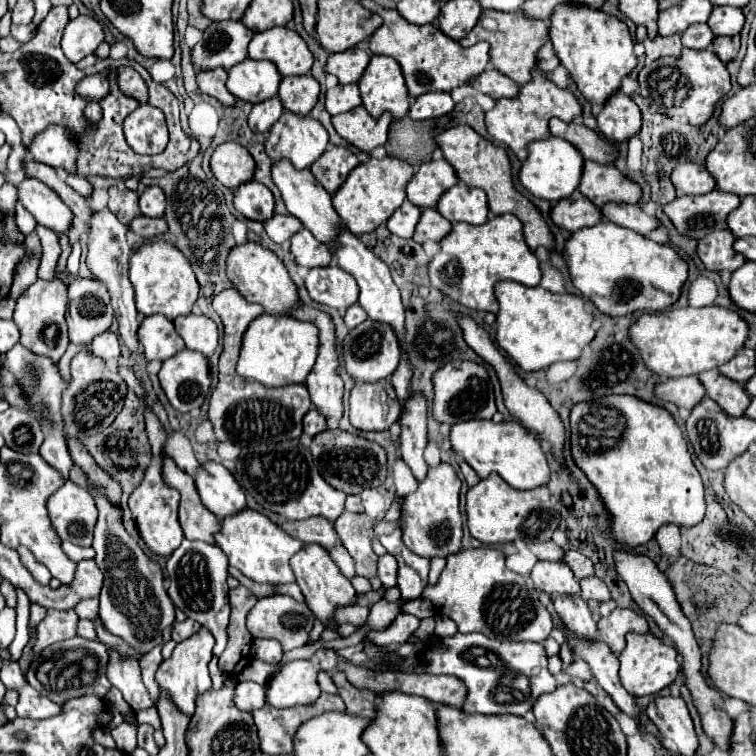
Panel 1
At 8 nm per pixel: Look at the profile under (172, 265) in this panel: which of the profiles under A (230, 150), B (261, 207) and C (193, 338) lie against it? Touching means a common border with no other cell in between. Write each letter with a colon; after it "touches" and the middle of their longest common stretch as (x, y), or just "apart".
A: apart
B: apart
C: touches (183, 315)

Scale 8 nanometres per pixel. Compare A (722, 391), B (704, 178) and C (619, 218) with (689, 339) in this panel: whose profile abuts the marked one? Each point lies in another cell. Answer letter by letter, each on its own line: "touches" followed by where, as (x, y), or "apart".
A: touches (706, 370)
B: apart
C: apart

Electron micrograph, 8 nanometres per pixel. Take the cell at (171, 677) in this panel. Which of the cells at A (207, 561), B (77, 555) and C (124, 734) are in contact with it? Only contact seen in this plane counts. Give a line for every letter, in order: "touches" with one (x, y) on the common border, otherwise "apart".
A: touches (213, 637)
B: apart
C: apart

